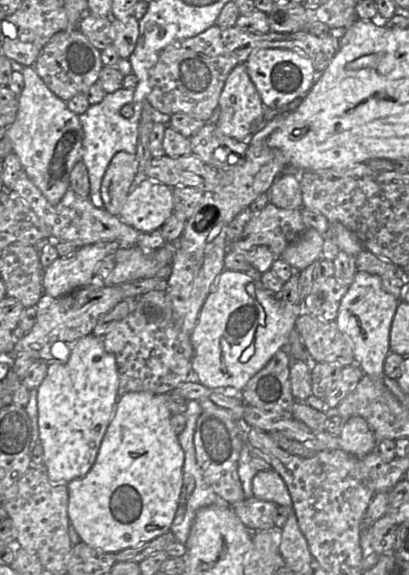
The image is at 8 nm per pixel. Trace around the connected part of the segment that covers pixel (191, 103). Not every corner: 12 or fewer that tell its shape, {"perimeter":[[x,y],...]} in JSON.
{"perimeter":[[215,24],[162,50],[147,102],[207,122],[228,75],[263,48],[322,73],[340,33],[255,34]]}

